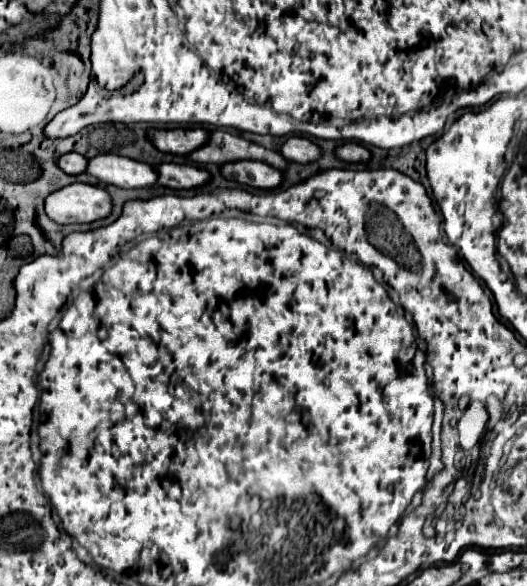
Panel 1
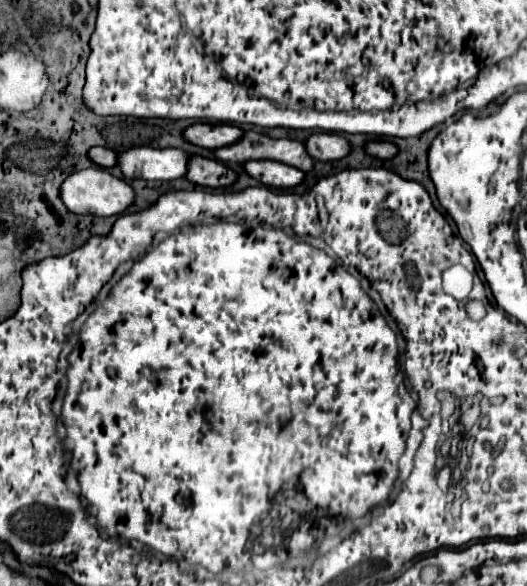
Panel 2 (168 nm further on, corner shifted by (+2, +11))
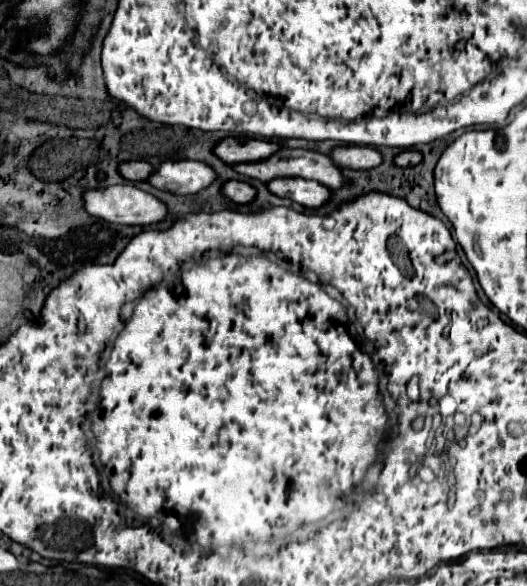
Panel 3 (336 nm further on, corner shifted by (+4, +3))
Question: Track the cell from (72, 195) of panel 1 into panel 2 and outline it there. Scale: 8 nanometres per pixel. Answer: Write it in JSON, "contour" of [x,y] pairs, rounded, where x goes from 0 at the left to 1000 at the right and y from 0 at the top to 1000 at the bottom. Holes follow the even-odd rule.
{"contour":[[[167,287],[133,297],[114,328],[118,345],[125,355],[140,365],[175,365],[175,369],[228,369],[235,365],[258,341],[258,331],[247,314],[239,314],[231,304],[213,300],[197,287]]]}

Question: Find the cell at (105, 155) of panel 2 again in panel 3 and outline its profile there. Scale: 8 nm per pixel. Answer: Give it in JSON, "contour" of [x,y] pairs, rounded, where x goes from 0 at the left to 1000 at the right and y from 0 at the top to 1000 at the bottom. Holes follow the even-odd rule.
{"contour":[[[231,276],[224,280],[224,294],[239,307],[258,311],[258,307],[277,307],[281,297],[288,294],[288,283],[281,276]]]}

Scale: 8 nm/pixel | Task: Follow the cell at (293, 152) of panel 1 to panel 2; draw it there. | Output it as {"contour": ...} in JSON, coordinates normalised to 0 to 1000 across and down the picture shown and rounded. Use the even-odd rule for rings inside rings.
{"contour":[[[622,225],[592,229],[581,242],[581,253],[588,256],[588,266],[596,273],[649,273],[668,256],[664,242],[653,232]]]}

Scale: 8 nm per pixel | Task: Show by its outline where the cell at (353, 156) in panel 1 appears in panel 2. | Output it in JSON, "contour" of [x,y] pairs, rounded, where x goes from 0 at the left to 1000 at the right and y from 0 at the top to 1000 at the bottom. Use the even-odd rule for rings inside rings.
{"contour":[[[732,239],[702,242],[702,246],[694,249],[694,256],[698,256],[698,263],[717,266],[717,270],[725,270],[725,273],[732,273],[732,270],[748,270],[748,266],[755,263],[755,249],[744,246],[744,242],[732,242]]]}

